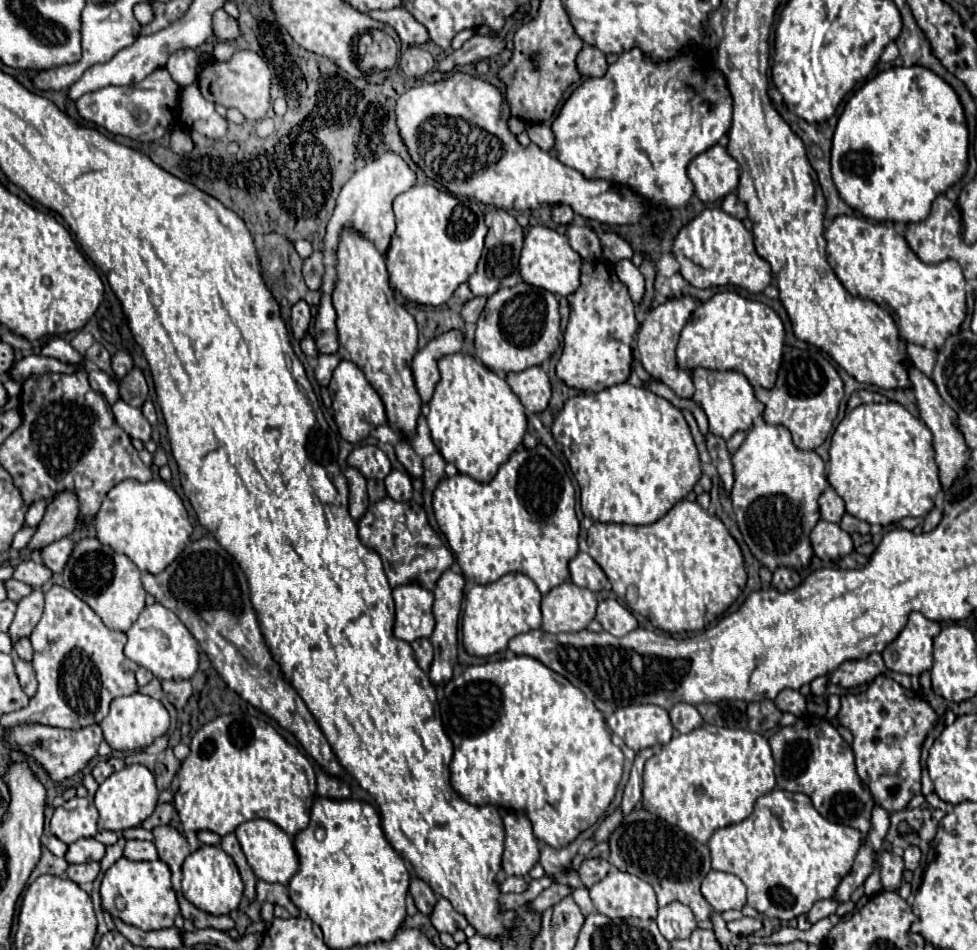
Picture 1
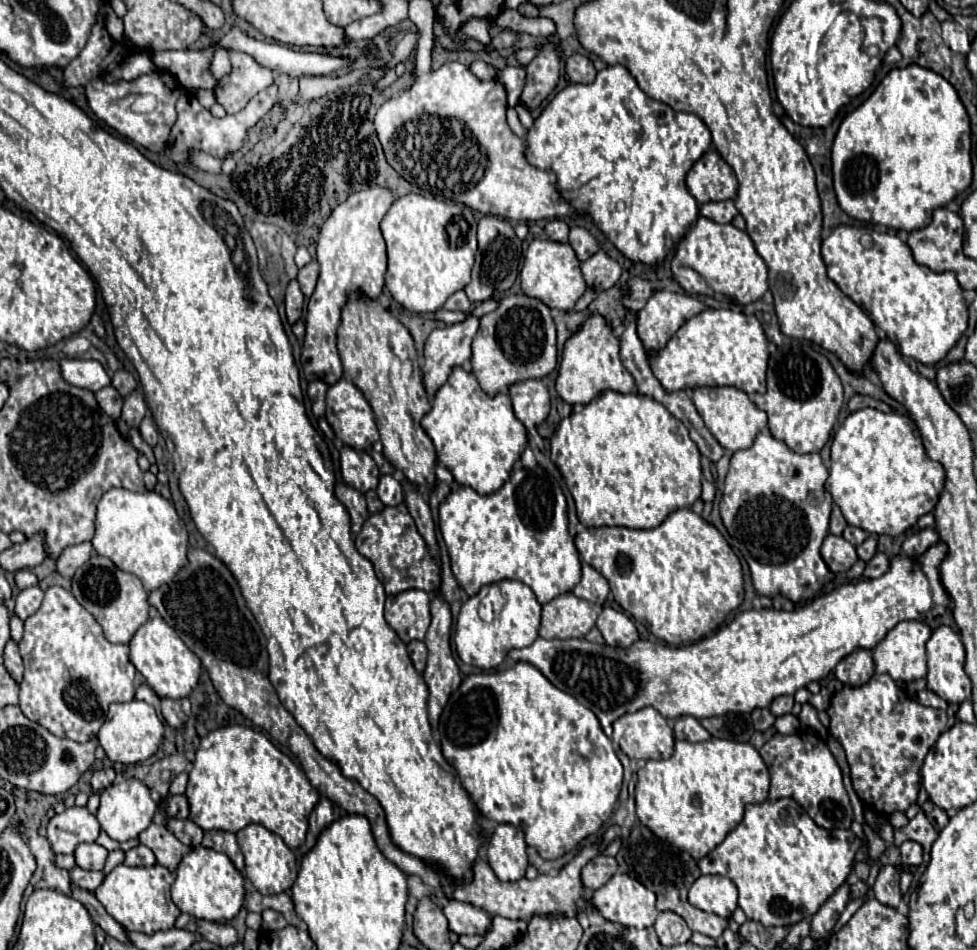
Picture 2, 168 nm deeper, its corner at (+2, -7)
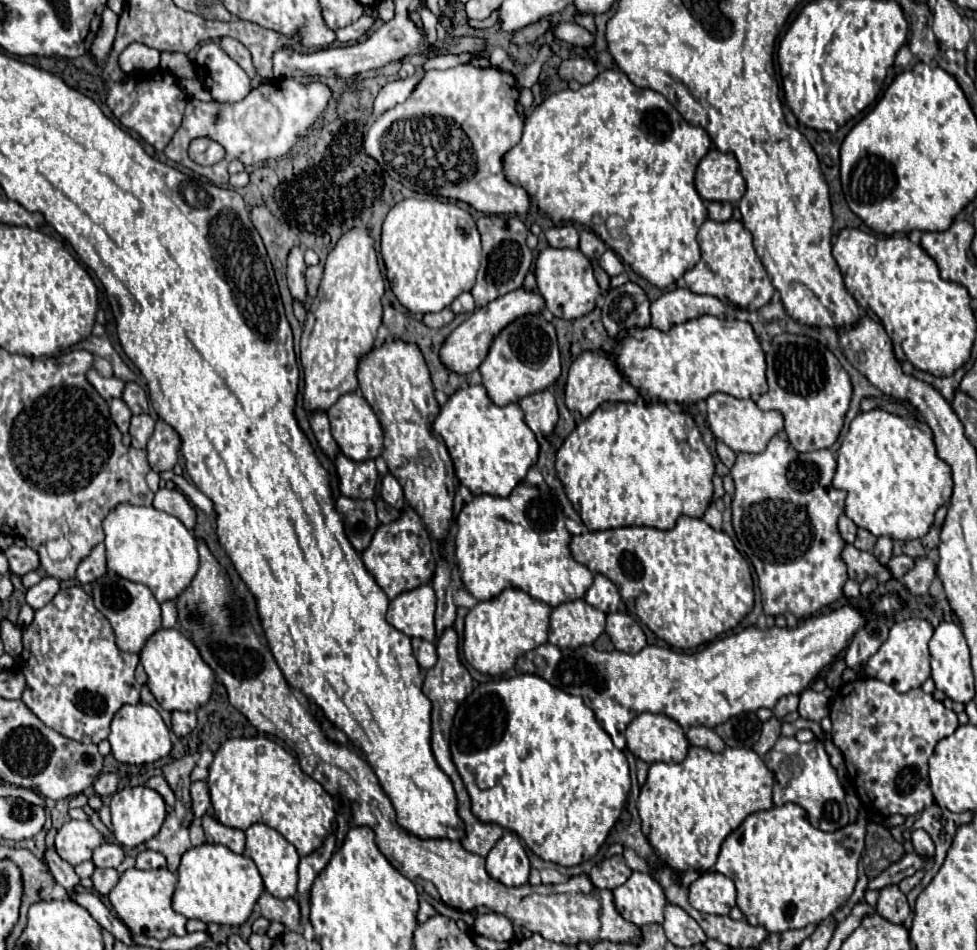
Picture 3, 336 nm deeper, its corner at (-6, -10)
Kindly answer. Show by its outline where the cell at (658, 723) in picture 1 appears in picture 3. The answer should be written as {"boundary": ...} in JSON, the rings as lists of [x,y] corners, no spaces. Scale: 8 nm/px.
{"boundary":[[[642,713],[626,727],[628,749],[646,763],[678,763],[688,753],[684,729],[666,715]]]}

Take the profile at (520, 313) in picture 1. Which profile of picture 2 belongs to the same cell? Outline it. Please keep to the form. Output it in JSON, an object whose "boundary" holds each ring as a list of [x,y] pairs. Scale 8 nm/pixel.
{"boundary":[[[526,294],[504,296],[498,308],[480,318],[480,330],[472,342],[472,372],[482,390],[494,396],[510,384],[550,374],[558,364],[556,326],[550,308]]]}

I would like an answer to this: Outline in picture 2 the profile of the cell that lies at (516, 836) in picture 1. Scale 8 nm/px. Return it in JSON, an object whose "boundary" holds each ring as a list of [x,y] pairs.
{"boundary":[[[498,824],[488,842],[488,864],[502,882],[524,878],[528,854],[522,830],[510,824]]]}

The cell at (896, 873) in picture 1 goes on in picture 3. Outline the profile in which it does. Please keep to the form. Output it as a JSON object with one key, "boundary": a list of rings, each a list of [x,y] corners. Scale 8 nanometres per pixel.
{"boundary":[[[888,885],[880,891],[880,899],[876,903],[876,913],[890,923],[904,923],[910,915],[910,907],[906,895],[898,889],[898,885]]]}

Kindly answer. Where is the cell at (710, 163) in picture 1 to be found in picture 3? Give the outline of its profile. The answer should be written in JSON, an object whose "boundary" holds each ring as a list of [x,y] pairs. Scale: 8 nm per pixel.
{"boundary":[[[718,149],[708,151],[696,169],[696,189],[706,201],[740,201],[746,191],[746,183],[740,175],[736,157]]]}

